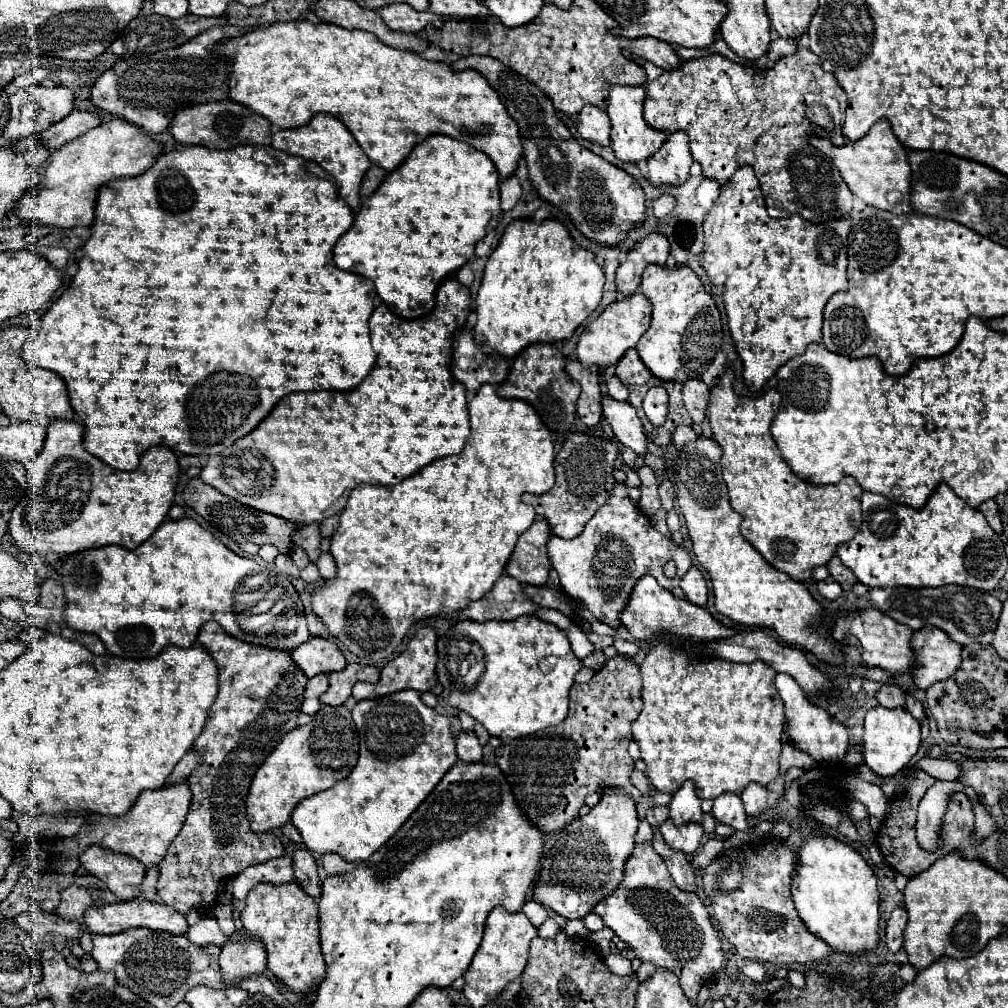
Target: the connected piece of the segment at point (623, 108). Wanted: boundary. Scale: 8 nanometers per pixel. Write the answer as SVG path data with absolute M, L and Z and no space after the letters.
M614 84L610 88L610 98L608 98L608 116L612 120L612 132L610 132L610 146L616 154L618 160L622 162L640 162L644 158L650 158L668 138L662 130L654 130L644 122L642 116L642 102L644 102L644 86L620 86Z

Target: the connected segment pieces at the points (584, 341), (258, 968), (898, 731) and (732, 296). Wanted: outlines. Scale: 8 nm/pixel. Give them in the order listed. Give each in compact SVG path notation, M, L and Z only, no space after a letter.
M634 292L632 296L626 296L622 300L616 300L616 302L608 304L608 308L596 320L592 320L586 326L586 332L580 334L576 356L582 362L582 366L594 366L594 364L596 366L610 366L610 364L616 364L618 358L628 348L634 348L638 344L644 330L648 330L650 314L652 314L650 300L642 292Z
M252 936L228 940L220 946L220 968L224 972L224 986L236 986L242 978L264 972L266 950L262 940Z
M874 706L864 720L864 760L880 776L894 776L904 770L920 748L920 722L906 708Z
M750 166L738 168L730 182L722 186L718 204L708 212L704 220L702 266L706 268L710 280L722 286L728 328L744 362L744 382L750 390L760 390L782 364L804 352L808 344L822 342L824 304L838 290L848 290L848 232L850 218L838 218L830 228L820 228L814 222L806 222L804 218L800 218L800 214L794 214L790 218L770 218L760 184Z

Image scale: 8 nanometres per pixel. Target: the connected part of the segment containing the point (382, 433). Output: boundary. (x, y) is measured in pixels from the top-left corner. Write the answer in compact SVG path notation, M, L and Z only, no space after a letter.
M446 278L438 292L434 310L428 316L406 320L380 304L370 316L370 338L376 350L372 372L350 392L292 392L284 396L274 410L236 444L224 448L218 456L208 456L200 480L244 506L292 518L296 524L322 522L344 510L350 490L362 482L398 484L402 478L422 470L430 462L458 454L470 434L466 388L452 378L452 342L458 328L466 324L470 310L470 290L456 278Z

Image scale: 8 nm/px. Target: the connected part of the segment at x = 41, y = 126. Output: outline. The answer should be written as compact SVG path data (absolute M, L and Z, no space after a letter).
M38 84L38 86L22 88L22 90L18 90L16 94L10 96L10 116L8 116L8 122L4 126L4 134L2 136L4 136L4 140L14 144L18 138L26 138L26 136L38 134L38 132L46 130L50 124L60 122L72 110L74 110L74 96L64 86L46 88L46 86Z

